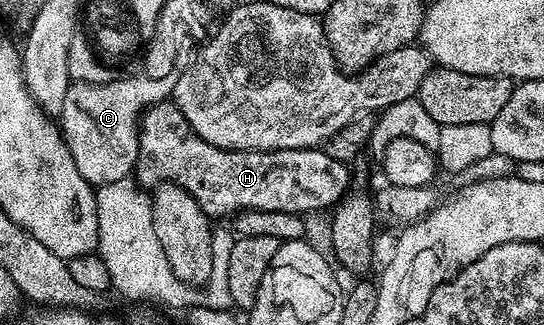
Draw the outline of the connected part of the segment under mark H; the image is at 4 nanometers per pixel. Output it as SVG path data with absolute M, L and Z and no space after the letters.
M174 101L158 102L156 106L151 106L143 112L142 118L139 120L139 155L135 161L133 178L139 186L143 188L154 188L160 182L172 182L181 188L185 188L185 192L189 192L189 196L193 196L193 200L197 200L197 204L206 212L208 218L218 220L228 214L234 216L241 210L264 210L265 212L289 212L290 214L298 214L307 216L310 210L326 210L330 211L332 207L345 194L348 193L349 187L352 185L352 171L349 169L348 163L333 160L333 156L329 156L326 149L316 148L314 150L222 150L213 144L209 144L205 140L201 140L201 136L197 136L197 132L193 132L193 128L189 124L189 120L185 120L185 116L181 116L181 112L175 107Z

